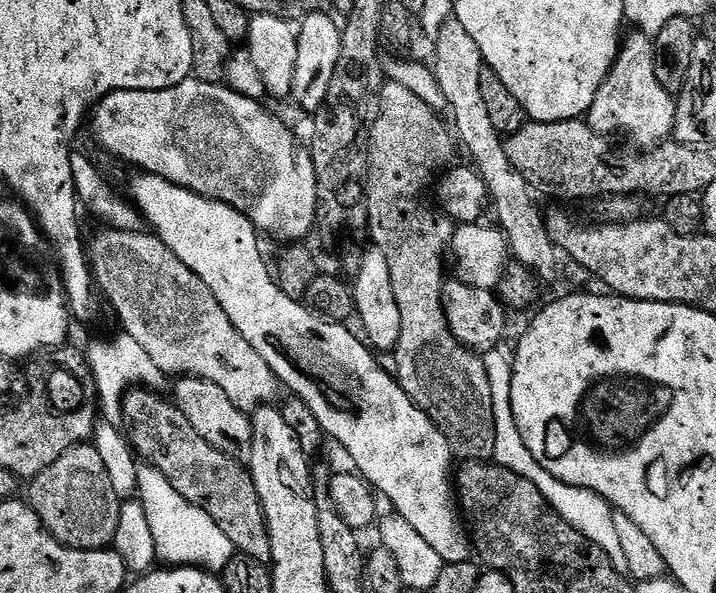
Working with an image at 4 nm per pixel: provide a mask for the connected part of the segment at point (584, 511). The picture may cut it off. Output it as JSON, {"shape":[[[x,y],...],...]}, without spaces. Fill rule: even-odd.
{"shape":[[[504,418],[497,424],[495,421],[494,448],[495,444],[495,463],[522,474],[522,478],[528,480],[537,493],[540,491],[544,495],[545,501],[543,503],[570,526],[574,526],[574,530],[584,534],[590,543],[596,543],[598,546],[604,544],[604,536],[608,536],[608,532],[612,532],[612,529],[615,528],[613,509],[604,500],[604,497],[585,488],[575,488],[558,478],[554,478],[554,474],[542,470],[542,466],[536,461],[534,454],[530,454],[530,450],[526,450],[526,442],[522,442],[522,434],[518,434],[516,423],[510,418]]]}

